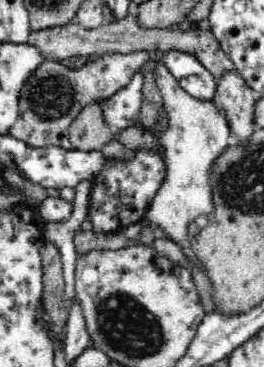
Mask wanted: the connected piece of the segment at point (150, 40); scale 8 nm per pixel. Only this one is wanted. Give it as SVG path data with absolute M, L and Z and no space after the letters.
M128 16L119 21L104 24L95 29L86 30L77 22L71 21L64 26L52 26L39 31L31 31L27 43L35 46L44 58L49 60L65 60L71 56L88 56L97 54L99 57L108 54L128 54L136 51L163 50L166 52L177 50L187 52L197 56L197 59L212 73L218 81L224 72L235 70L234 63L226 56L221 49L216 37L211 33L207 26L200 27L173 27L168 29L160 28L140 28L136 16Z

